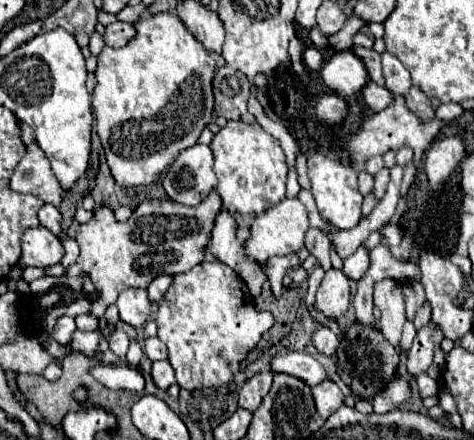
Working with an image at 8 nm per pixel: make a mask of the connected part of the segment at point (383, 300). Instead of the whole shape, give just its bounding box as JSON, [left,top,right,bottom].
[374,279,406,349]

